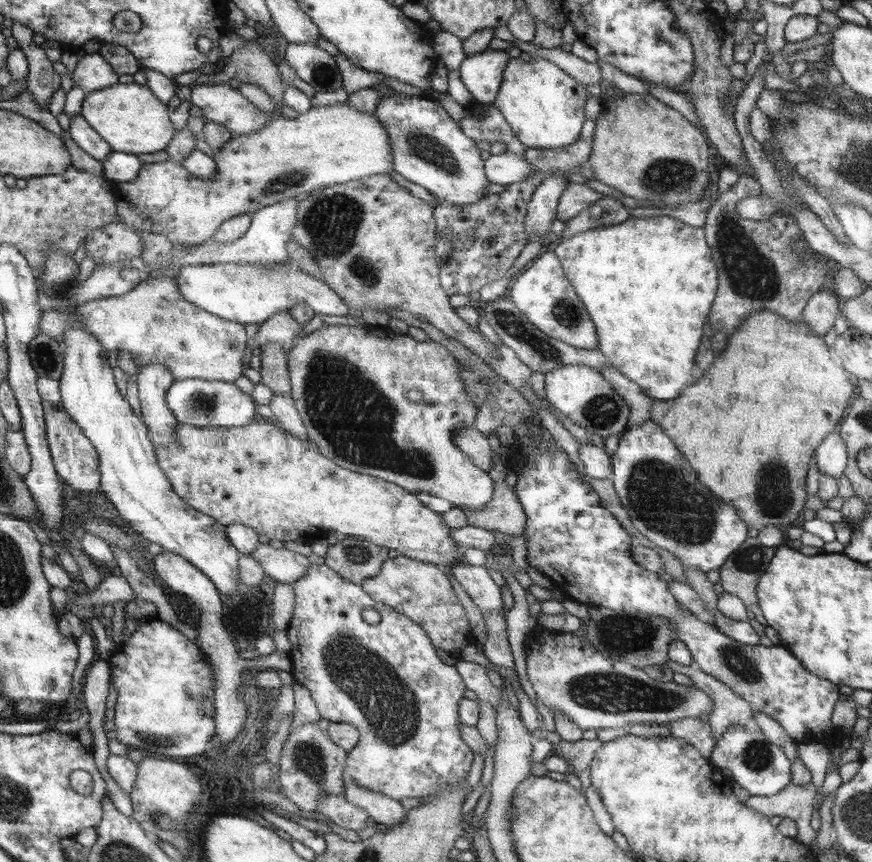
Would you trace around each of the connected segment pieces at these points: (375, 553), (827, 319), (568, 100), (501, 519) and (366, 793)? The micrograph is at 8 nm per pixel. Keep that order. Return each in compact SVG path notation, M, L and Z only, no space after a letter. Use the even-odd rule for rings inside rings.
M341 537L339 542L329 545L324 564L334 569L346 581L362 584L367 578L376 576L381 572L382 565L388 560L389 549L378 546L376 543L361 539L360 537Z
M823 288L808 300L801 318L818 336L824 336L840 315L838 303L840 299L835 292Z
M517 54L508 60L495 107L505 115L514 135L527 148L554 149L578 141L586 120L584 104L588 98L586 85L566 74L550 60L532 57L525 61Z
M496 452L494 464L487 471L493 481L492 500L482 510L464 510L464 513L470 525L516 537L526 530L526 513L514 487L505 482L508 473L506 458L506 454Z
M346 776L342 794L350 803L366 810L375 823L382 823L386 827L398 826L406 818L407 811L400 801L385 797L380 792L362 788Z

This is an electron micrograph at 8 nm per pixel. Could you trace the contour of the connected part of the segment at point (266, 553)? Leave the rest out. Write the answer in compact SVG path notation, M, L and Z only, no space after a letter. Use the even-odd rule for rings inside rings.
M259 543L258 547L249 555L260 560L262 568L266 570L267 577L277 582L292 583L302 578L304 573L308 571L308 567L312 565L308 556L292 552L286 547L274 548L270 543Z

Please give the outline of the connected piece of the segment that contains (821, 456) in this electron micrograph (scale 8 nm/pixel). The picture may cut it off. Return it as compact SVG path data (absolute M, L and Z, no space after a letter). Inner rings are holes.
M840 433L830 434L821 446L818 446L816 464L820 474L838 478L843 474L846 464L848 464L848 451L846 451L846 441Z

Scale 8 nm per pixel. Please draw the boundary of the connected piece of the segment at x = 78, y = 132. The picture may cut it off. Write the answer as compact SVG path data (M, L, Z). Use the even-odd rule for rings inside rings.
M82 115L70 120L69 135L89 156L100 162L109 158L109 154L114 152L113 148L98 135L93 127L89 125Z

